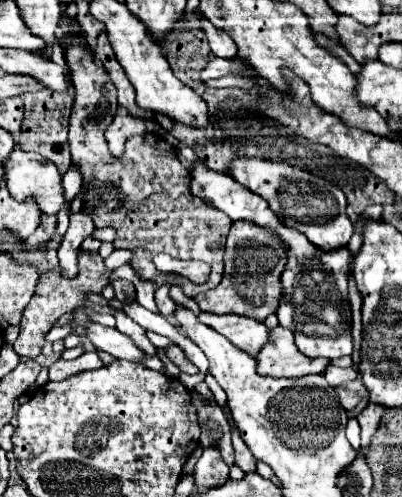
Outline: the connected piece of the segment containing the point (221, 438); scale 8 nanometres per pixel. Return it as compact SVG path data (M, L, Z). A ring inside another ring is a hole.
M193 393L193 405L197 407L197 415L199 415L199 425L201 425L201 437L199 437L199 445L201 447L211 447L211 445L219 445L221 455L225 459L225 463L229 465L231 479L241 479L245 473L235 465L233 459L233 445L231 445L231 435L229 435L229 423L221 411L221 407L207 407L203 405L203 401Z

